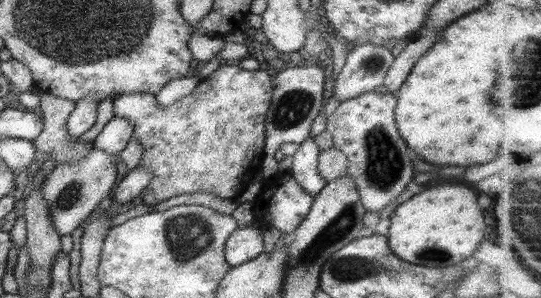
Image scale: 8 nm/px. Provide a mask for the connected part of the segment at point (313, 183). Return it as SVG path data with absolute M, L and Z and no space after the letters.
M309 137L292 155L291 176L307 192L307 195L315 197L319 190L326 184L326 181L317 173L317 158L319 148L313 143L313 138Z

